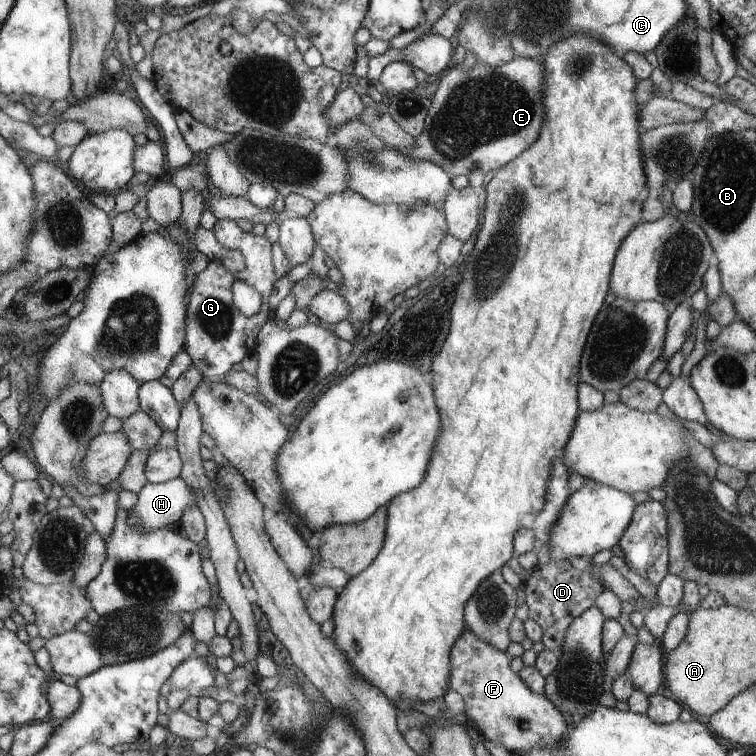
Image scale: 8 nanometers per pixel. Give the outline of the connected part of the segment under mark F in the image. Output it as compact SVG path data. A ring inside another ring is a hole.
M467 628L451 650L450 690L455 690L465 702L465 712L484 738L500 742L510 753L528 752L532 748L556 748L568 734L569 726L562 713L544 694L530 690L519 674L512 670L513 657L495 646L482 642Z

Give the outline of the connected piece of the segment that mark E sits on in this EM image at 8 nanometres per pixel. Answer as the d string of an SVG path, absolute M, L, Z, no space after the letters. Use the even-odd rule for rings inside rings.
M515 56L508 64L496 66L496 68L492 68L492 66L482 64L482 62L478 61L476 61L476 64L474 64L472 68L468 68L468 70L466 70L466 68L460 68L459 64L451 66L441 77L438 90L436 90L435 96L431 100L431 107L425 118L424 132L420 134L420 136L415 137L416 142L414 142L414 148L399 151L402 152L402 154L412 156L412 158L420 158L420 160L436 163L438 166L443 167L452 178L456 176L468 177L472 170L481 170L484 174L502 170L508 162L512 162L514 158L518 158L528 146L538 140L538 136L540 136L540 132L542 132L542 126L544 126L544 120L546 120L546 110L544 110L544 104L542 104L542 96L544 96L543 64L529 58Z

